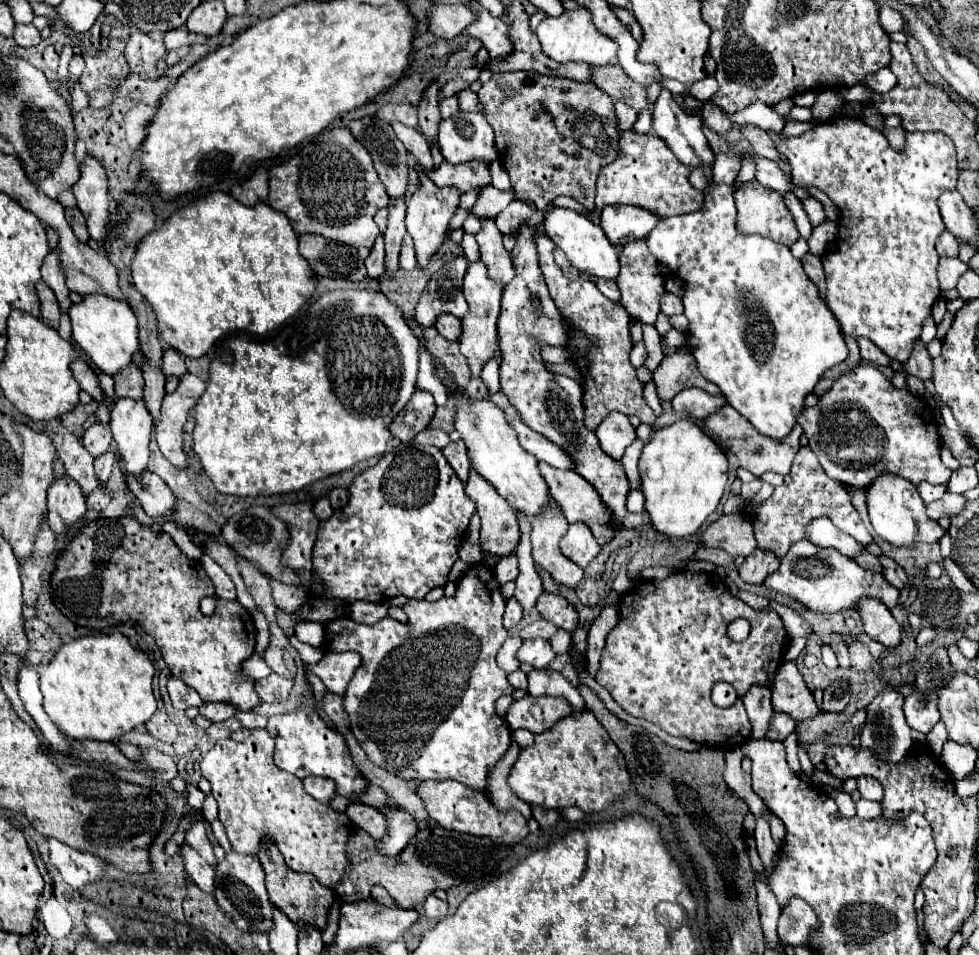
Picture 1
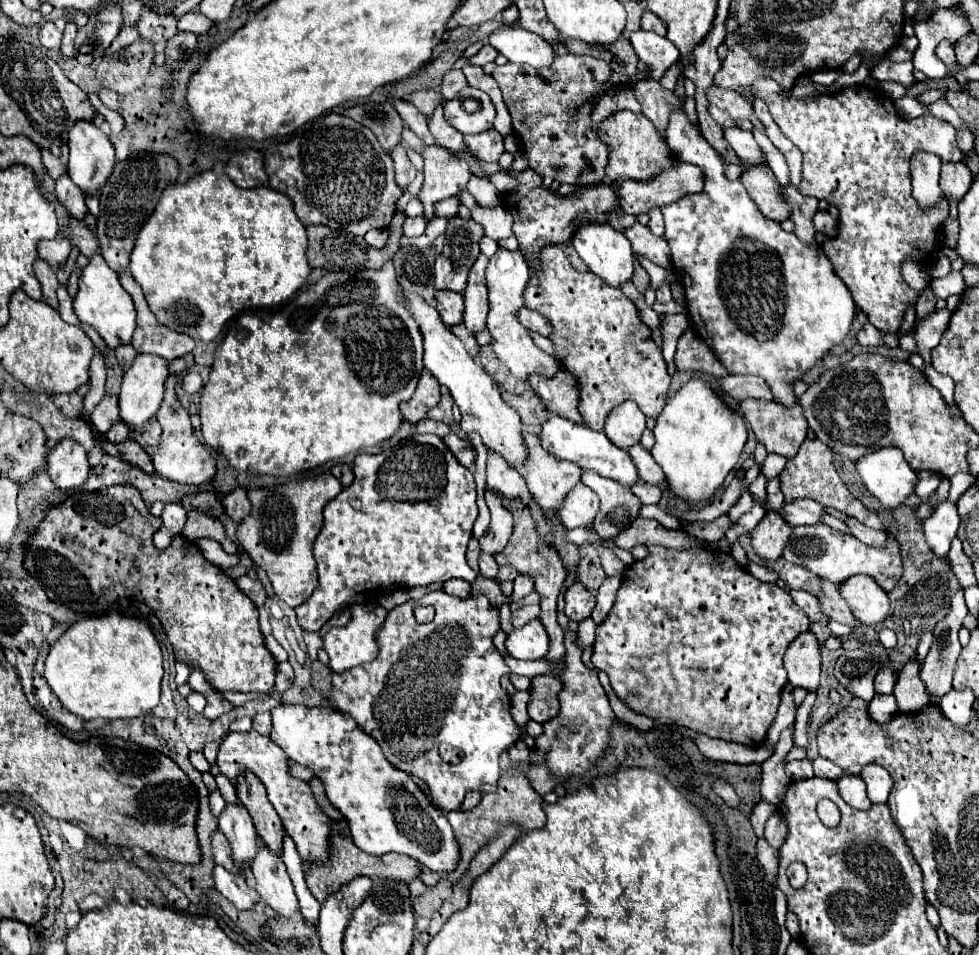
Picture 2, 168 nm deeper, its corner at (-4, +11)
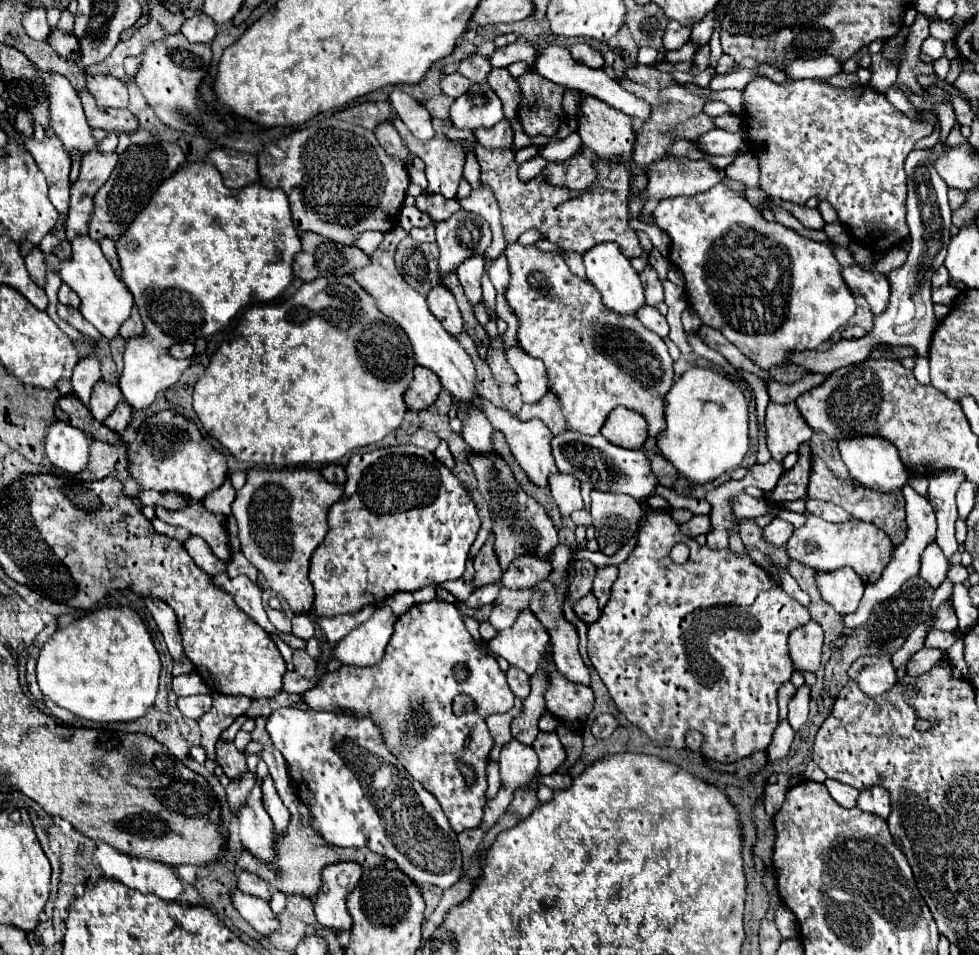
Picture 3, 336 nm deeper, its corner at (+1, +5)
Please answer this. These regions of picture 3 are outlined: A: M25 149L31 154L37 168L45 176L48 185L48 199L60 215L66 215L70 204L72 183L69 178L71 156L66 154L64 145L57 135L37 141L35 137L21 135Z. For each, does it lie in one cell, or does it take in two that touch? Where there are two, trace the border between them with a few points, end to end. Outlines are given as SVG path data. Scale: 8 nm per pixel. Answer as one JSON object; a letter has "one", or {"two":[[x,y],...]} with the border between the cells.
{"A":"one"}

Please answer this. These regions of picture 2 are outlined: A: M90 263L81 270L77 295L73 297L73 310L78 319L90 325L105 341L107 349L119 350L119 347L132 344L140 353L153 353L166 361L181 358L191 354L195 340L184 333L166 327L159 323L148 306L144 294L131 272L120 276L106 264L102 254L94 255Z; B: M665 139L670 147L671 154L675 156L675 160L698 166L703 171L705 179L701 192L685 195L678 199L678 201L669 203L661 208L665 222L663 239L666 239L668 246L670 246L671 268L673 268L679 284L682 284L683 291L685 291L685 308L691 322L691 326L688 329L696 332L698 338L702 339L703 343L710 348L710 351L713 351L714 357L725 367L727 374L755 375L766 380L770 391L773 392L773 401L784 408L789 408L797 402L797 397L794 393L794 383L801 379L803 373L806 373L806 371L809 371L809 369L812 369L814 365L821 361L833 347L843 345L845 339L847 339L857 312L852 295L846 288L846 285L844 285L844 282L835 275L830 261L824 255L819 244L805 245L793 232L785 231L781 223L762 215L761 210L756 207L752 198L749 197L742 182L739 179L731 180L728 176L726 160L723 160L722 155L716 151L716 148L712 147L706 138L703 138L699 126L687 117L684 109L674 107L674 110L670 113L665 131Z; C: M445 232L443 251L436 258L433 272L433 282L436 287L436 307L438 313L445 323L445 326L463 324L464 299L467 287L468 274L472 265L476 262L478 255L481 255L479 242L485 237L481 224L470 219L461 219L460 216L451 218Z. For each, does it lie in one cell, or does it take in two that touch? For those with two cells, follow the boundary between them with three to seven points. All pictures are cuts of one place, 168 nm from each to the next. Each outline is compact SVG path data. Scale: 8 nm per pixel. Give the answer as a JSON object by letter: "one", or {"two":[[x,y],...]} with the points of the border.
{"A":{"two":[[119,276],[119,283],[129,295],[136,311],[131,343]]},"B":"one","C":{"two":[[436,290],[449,289],[462,294]]}}

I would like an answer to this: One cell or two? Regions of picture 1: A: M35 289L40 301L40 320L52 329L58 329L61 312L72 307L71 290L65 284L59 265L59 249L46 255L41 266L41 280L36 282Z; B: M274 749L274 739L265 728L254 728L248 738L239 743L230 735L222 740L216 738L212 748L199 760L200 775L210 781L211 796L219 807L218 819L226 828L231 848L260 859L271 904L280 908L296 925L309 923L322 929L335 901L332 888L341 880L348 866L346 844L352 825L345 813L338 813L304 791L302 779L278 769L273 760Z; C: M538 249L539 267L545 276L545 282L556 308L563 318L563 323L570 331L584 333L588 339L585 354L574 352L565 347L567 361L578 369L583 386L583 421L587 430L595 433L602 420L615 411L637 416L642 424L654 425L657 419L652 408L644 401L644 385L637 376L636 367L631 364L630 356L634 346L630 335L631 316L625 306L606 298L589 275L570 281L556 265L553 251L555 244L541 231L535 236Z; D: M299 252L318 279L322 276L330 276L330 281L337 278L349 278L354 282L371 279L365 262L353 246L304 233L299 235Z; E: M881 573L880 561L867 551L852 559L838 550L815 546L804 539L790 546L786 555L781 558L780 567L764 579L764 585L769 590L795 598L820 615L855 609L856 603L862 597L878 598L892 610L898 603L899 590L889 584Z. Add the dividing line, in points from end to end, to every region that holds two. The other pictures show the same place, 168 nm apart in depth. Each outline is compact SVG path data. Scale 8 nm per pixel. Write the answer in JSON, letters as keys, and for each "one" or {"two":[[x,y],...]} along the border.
{"A":{"two":[[41,280],[53,292],[62,311]]},"B":{"two":[[257,855],[262,842],[268,837],[292,869],[308,872],[319,883],[331,888]]},"C":"one","D":"one","E":{"two":[[855,559],[861,567],[877,570],[880,573]]}}

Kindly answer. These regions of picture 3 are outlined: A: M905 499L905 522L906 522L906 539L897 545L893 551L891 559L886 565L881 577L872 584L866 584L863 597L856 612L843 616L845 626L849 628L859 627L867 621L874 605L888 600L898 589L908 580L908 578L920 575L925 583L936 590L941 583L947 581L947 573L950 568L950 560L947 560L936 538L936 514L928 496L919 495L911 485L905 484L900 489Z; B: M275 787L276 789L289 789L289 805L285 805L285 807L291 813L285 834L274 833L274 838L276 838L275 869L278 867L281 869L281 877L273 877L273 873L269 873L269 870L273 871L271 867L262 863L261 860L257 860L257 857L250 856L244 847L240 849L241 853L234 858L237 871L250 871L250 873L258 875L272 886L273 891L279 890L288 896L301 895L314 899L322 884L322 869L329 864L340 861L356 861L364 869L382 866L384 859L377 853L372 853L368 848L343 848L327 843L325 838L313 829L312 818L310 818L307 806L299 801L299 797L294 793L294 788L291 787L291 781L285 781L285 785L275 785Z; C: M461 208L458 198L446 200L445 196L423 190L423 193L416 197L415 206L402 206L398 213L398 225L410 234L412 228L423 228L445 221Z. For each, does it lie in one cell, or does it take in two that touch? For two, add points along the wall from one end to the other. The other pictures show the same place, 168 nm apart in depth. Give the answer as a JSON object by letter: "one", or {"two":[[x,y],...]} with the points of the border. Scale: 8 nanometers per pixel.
{"A":{"two":[[934,542],[922,552],[919,568],[920,574]]},"B":"one","C":{"two":[[415,206],[422,212],[425,212],[435,222]]}}

